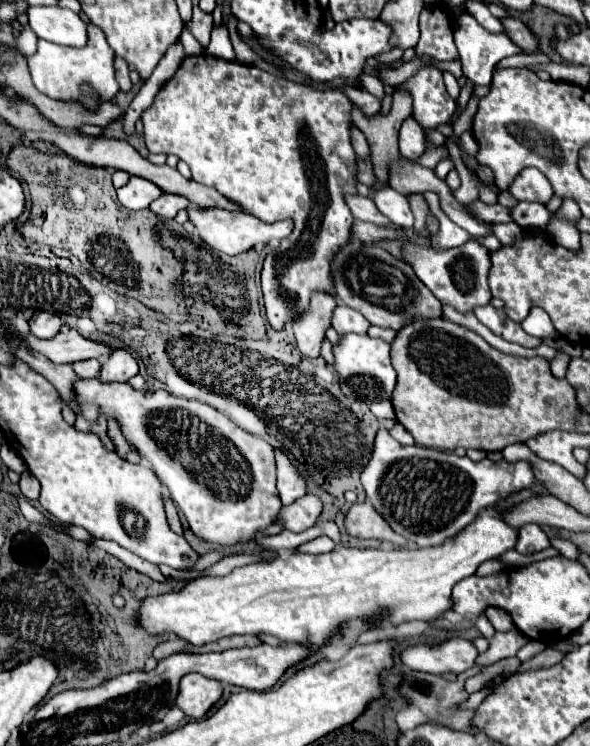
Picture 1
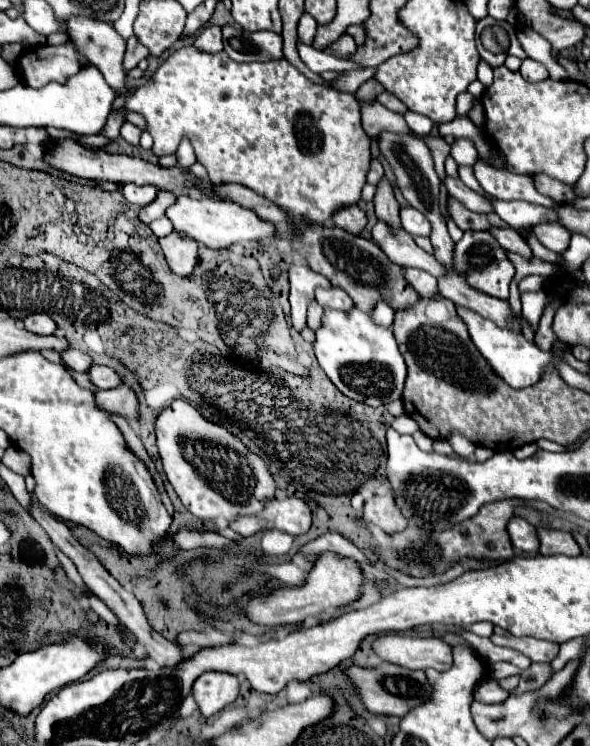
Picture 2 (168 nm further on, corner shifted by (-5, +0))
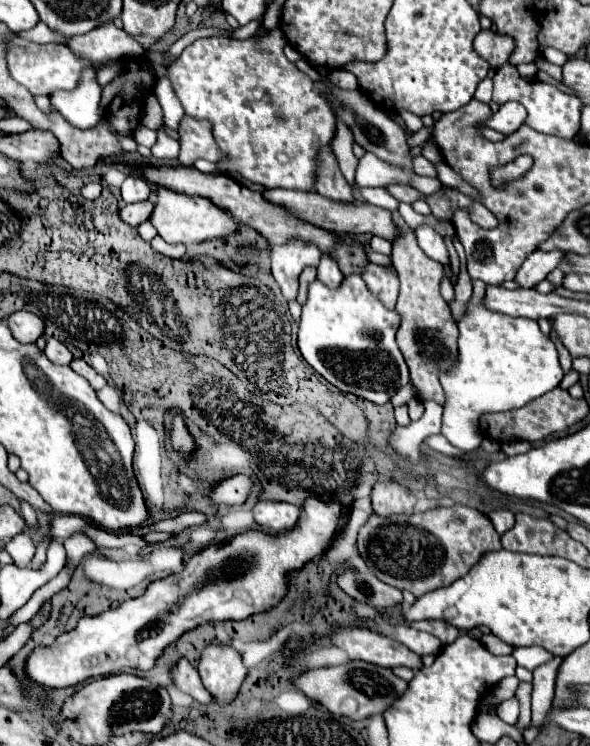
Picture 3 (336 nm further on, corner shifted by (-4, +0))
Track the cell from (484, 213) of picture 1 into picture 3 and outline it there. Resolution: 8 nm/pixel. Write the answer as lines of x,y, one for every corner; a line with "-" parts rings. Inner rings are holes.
414,156
414,172
420,174
420,176
430,176
430,178
438,178
438,172
436,172
436,166
426,160
424,156

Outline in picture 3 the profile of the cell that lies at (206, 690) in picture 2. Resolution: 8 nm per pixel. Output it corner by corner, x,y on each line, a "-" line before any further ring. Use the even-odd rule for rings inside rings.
208,646
202,652
198,672
204,688
218,704
230,704
246,678
246,666
232,646

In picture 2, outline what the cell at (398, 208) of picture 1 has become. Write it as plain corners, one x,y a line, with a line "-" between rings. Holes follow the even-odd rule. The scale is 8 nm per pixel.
411,206
401,208
401,224
403,224
405,232
409,232
411,236
429,236
431,234
429,220

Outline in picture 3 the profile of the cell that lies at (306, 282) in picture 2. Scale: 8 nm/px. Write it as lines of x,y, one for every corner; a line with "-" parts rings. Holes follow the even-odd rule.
290,240
290,244
272,246
272,276
282,288
286,300
296,300
298,278
304,268
318,268
320,260
318,248
314,244
302,244
300,240

